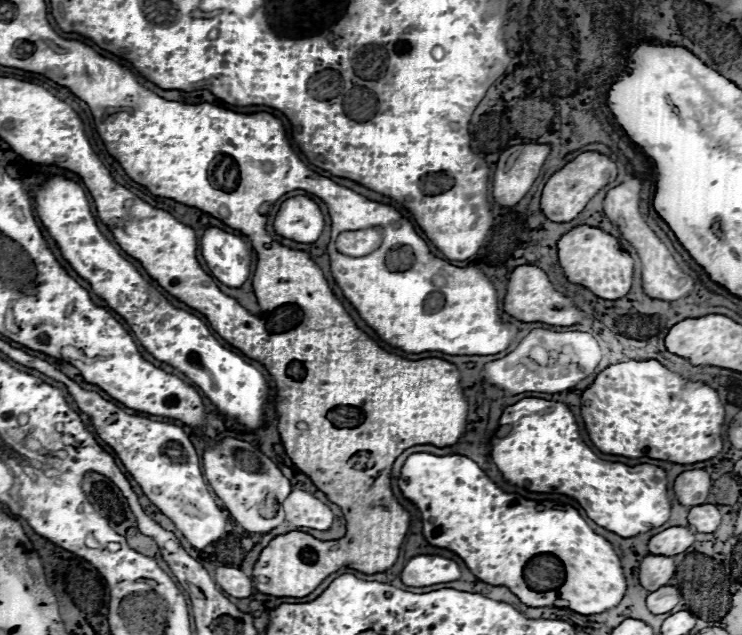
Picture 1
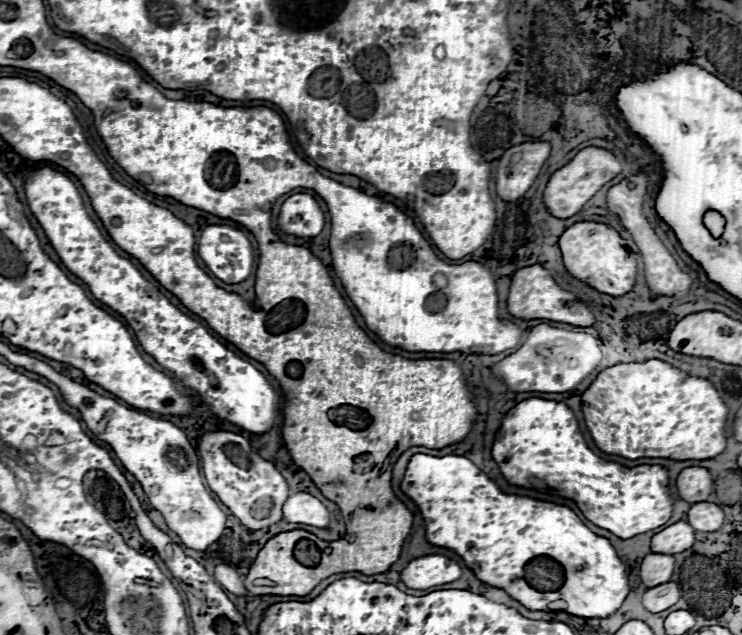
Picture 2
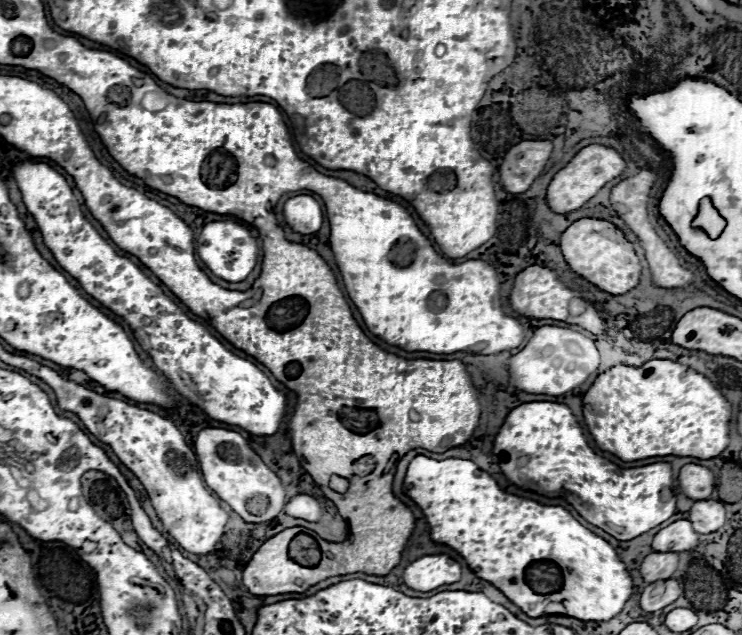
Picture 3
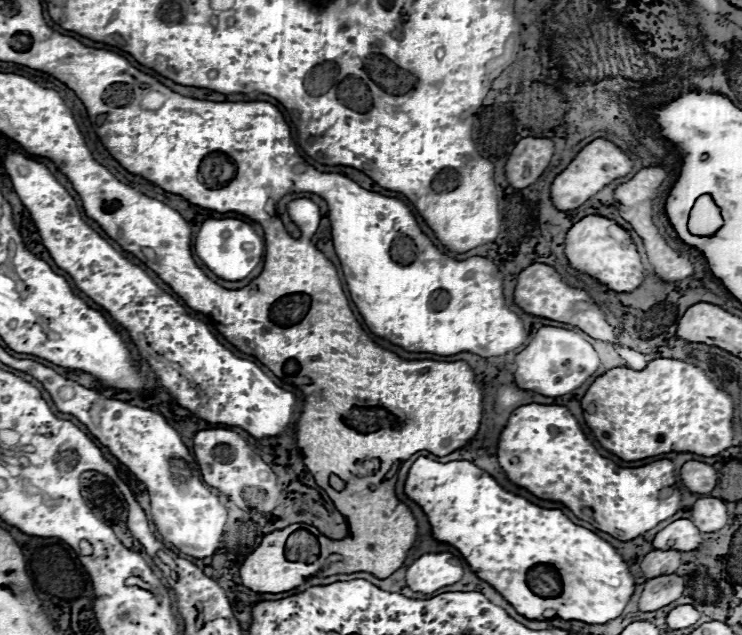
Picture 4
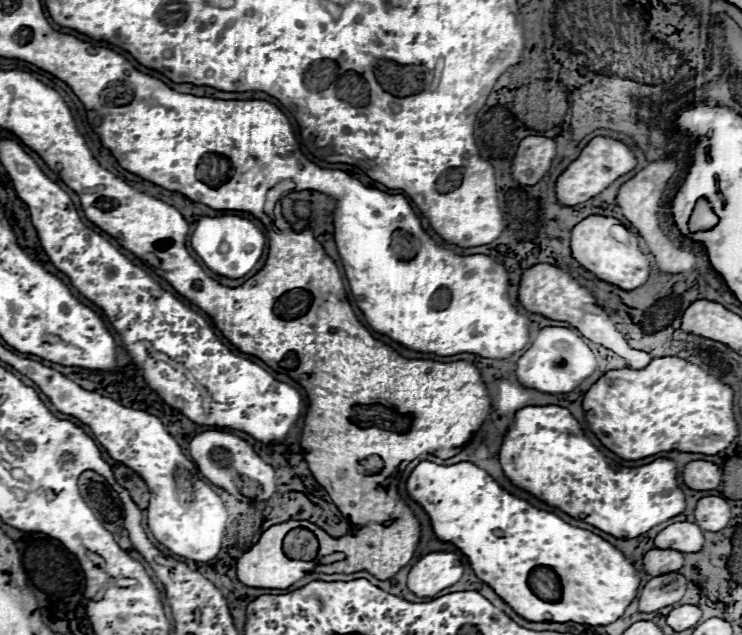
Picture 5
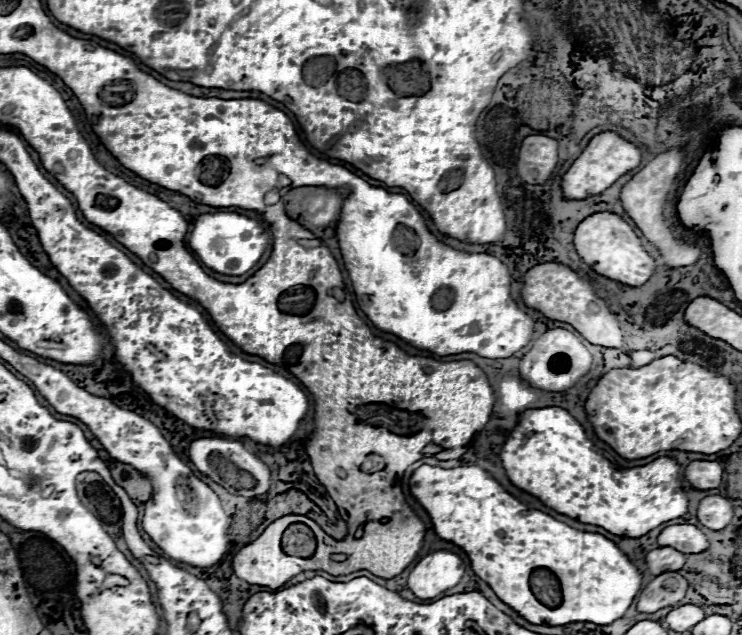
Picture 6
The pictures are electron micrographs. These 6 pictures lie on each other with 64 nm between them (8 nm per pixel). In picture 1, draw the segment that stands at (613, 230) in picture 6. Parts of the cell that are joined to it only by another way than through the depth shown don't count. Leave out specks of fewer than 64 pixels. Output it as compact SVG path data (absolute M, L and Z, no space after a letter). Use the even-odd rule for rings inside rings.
M578 226L564 234L558 242L558 260L564 270L564 276L578 286L588 288L594 296L604 300L618 300L628 294L634 276L634 260L624 252L618 240L600 228Z

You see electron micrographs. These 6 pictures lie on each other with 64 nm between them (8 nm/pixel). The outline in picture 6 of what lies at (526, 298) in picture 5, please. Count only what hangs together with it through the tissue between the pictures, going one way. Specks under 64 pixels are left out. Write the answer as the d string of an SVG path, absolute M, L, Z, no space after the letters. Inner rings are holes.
M546 262L546 264L538 264L538 266L530 268L524 274L522 300L528 308L542 312L550 320L568 322L588 342L604 346L604 348L618 348L618 350L626 352L624 342L622 342L622 332L620 332L620 326L618 326L614 314L608 310L604 300L594 294L592 286L586 280L582 280L576 272L572 272L568 266ZM630 350L626 352L630 358L632 358L632 368L640 368L640 366L646 366L654 360L654 354L652 352L642 352L642 350Z

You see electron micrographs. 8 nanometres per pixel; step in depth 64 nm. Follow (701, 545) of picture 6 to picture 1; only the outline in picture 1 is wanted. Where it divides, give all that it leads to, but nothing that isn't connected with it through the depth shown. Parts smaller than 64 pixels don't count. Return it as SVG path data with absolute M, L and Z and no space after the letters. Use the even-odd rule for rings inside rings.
M666 528L664 532L656 534L648 542L650 552L660 552L660 556L676 556L690 548L694 542L694 534L688 528Z

